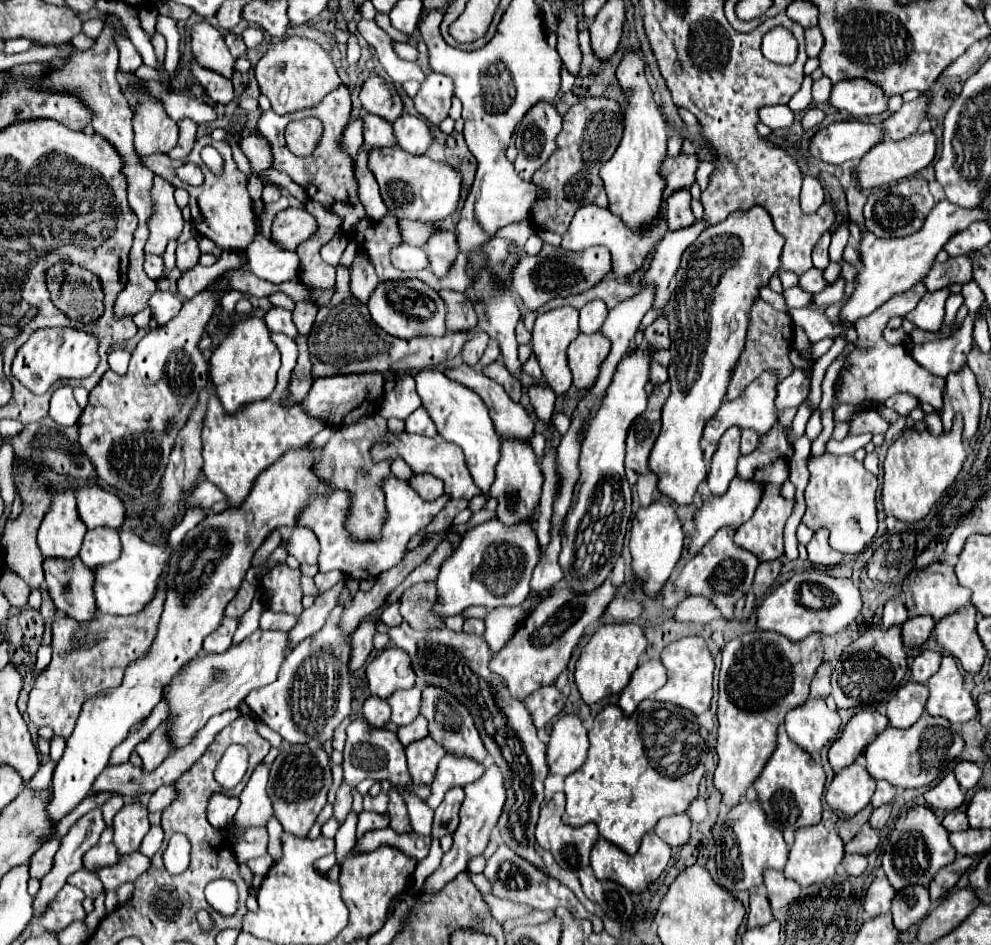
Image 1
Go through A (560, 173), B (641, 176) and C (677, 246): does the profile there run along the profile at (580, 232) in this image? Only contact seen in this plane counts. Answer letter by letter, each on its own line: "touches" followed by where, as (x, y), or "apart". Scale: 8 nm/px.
A: touches (582, 206)
B: touches (629, 227)
C: touches (662, 237)

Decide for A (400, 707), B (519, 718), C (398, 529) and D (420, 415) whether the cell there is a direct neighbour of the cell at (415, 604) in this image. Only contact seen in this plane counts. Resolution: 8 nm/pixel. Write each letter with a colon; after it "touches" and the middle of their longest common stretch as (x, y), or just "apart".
A: apart
B: touches (421, 630)
C: apart
D: apart

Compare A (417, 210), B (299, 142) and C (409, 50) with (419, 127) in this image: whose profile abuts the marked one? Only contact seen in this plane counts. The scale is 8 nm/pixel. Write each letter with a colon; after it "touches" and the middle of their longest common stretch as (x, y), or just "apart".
A: touches (408, 152)
B: apart
C: apart

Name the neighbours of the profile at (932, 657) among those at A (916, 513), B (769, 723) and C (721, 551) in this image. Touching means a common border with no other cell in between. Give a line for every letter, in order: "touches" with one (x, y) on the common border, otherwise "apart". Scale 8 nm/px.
A: apart
B: apart
C: apart

